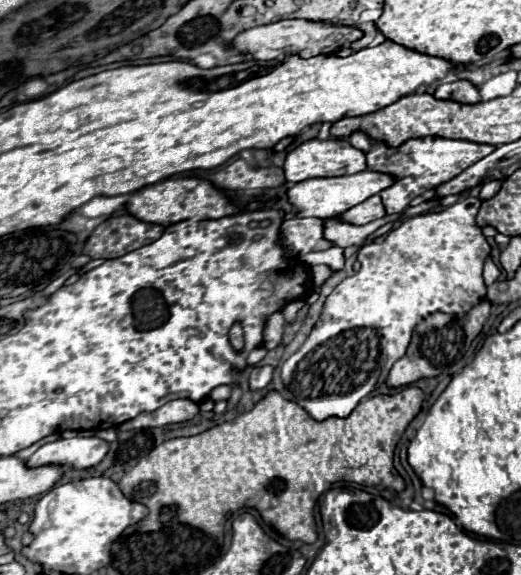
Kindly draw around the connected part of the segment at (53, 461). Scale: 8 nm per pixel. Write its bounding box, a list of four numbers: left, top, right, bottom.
[28,437,108,469]

